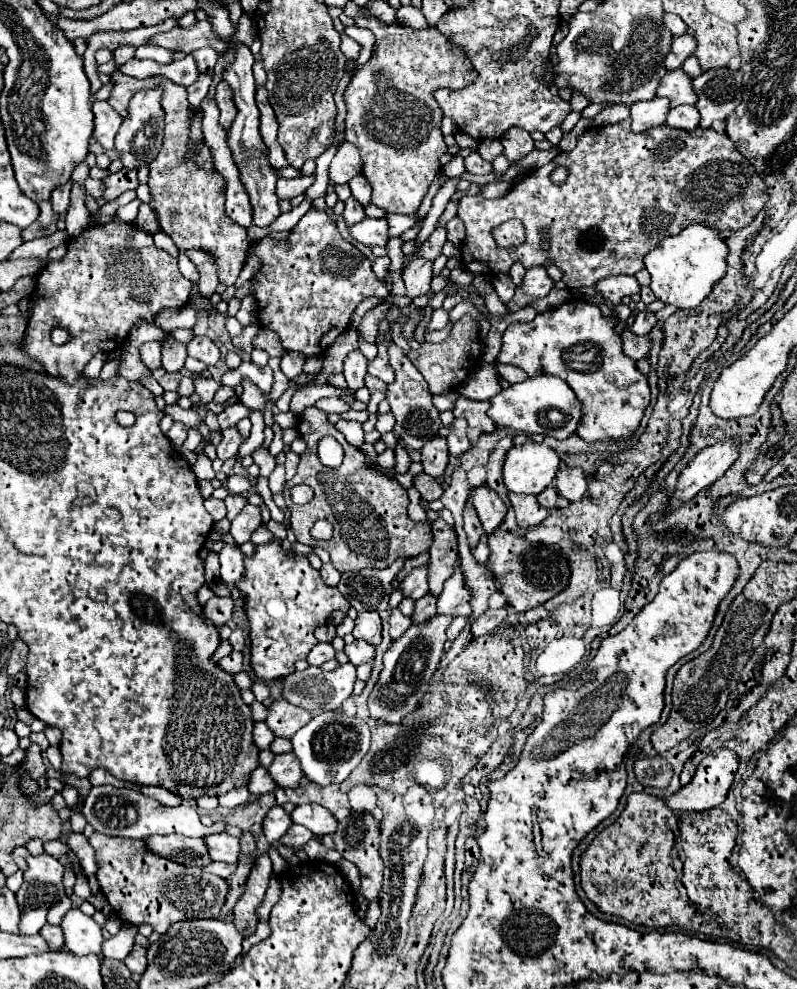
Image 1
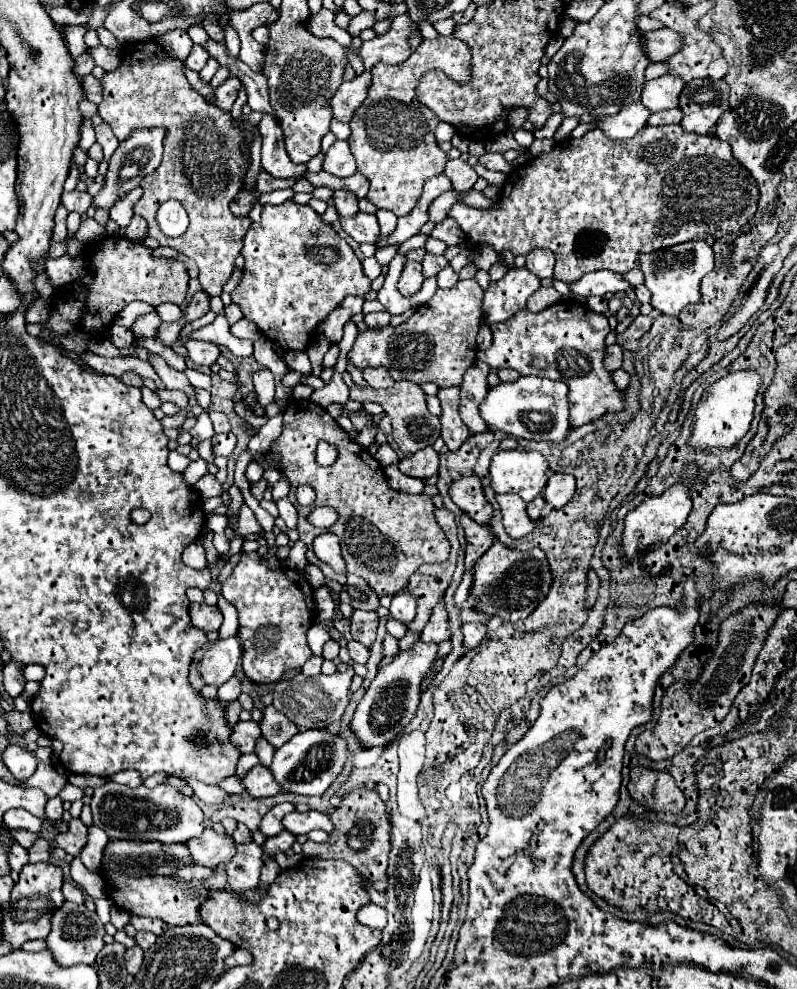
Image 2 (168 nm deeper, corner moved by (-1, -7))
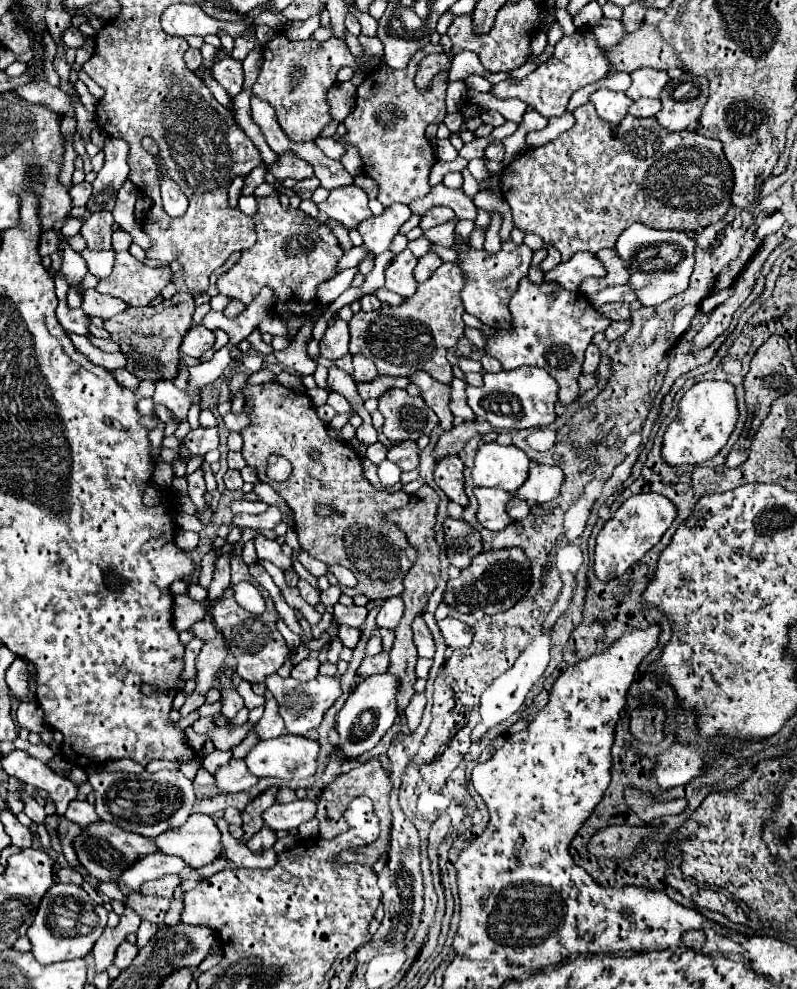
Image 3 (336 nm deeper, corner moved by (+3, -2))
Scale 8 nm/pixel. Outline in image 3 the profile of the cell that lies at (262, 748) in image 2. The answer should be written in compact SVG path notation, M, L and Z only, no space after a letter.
M249 732L249 734L247 734L247 738L231 750L231 752L233 752L233 758L243 758L243 756L249 752L249 748L251 748L251 746L255 746L255 744L257 744L255 734L253 734L253 732Z

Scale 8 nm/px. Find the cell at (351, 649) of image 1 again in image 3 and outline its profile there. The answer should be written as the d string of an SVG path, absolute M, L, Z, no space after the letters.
M339 626L339 640L343 646L355 648L355 644L359 642L359 630L351 626Z

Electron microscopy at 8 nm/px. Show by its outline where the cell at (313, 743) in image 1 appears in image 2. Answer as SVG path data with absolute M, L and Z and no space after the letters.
M307 729L299 731L287 745L275 751L275 759L269 769L275 773L275 779L285 791L299 795L323 795L343 771L347 755L347 741L341 735L333 735L327 729Z

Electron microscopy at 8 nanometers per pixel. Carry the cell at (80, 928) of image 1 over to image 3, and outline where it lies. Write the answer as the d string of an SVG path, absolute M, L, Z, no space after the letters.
M55 882L43 896L33 924L27 930L31 942L31 954L39 964L53 964L61 960L83 958L91 952L95 940L101 936L107 924L107 910L97 904L81 886Z

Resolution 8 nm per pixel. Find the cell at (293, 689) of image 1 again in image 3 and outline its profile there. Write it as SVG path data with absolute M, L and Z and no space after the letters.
M271 674L265 680L267 690L271 690L271 694L275 696L275 700L279 702L279 712L285 720L285 730L289 734L295 736L305 736L309 730L317 728L323 720L323 714L329 706L333 706L333 702L341 696L341 688L339 688L339 676L317 676L315 680L309 682L297 682L295 678L281 678L279 674Z

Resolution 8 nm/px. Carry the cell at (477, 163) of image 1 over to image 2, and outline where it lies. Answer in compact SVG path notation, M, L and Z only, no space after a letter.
M485 153L479 157L479 163L491 171L501 171L501 173L509 173L513 169L513 165L507 163L501 153Z

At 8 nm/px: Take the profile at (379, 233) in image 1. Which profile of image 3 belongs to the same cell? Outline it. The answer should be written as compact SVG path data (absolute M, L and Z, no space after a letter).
M355 184L331 190L329 198L317 208L329 220L337 220L347 228L355 228L359 222L373 216L367 206L367 194Z

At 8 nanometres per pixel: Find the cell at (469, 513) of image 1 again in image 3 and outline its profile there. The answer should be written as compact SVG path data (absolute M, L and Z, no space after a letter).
M445 518L443 522L447 558L457 568L467 568L471 560L481 554L481 536L475 528L465 524L463 520Z

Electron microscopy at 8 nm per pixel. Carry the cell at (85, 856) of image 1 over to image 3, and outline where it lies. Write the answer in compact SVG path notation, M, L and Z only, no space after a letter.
M21 792L21 802L23 802L23 806L25 806L25 814L33 820L33 822L37 822L37 824L43 824L43 820L45 820L45 810L43 810L43 806L39 806L31 796L27 796L25 792Z

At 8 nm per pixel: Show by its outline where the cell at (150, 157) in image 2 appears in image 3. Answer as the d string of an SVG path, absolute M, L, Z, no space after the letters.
M107 138L103 152L105 152L105 164L97 172L97 178L93 182L93 194L87 202L89 212L113 210L117 192L129 174L127 144L123 144L121 140L115 140L115 138Z

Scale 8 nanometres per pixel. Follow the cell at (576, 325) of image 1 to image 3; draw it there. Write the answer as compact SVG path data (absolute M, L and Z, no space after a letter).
M523 276L515 296L511 298L513 328L495 330L495 336L487 336L487 354L497 358L503 370L519 366L537 366L547 370L559 384L559 400L569 404L581 394L577 378L583 366L583 354L597 332L603 332L611 320L597 312L583 292L569 292L555 282L535 284L529 276Z

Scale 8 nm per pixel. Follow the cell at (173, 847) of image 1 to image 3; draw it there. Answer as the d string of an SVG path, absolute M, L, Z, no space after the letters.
M103 820L85 826L81 830L81 834L75 836L73 848L77 852L79 864L83 864L91 876L95 876L97 880L105 880L105 882L115 882L115 876L119 876L119 872L123 872L123 868L127 868L127 864L131 864L131 860L145 856L147 852L157 852L153 840L147 840L133 832L121 830L115 824L109 824Z

